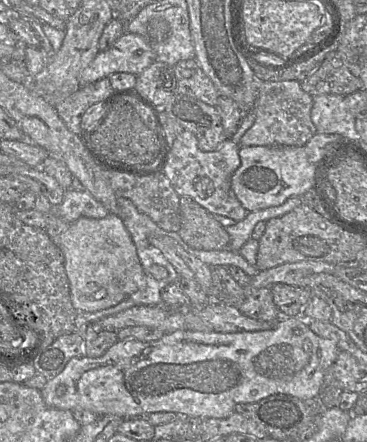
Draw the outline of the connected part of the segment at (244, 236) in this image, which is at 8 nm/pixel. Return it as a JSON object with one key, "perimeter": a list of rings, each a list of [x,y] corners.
{"perimeter":[[[293,196],[279,206],[249,212],[243,220],[225,228],[230,236],[230,243],[226,250],[239,251],[251,238],[252,231],[258,222],[267,222],[272,218],[281,217],[301,204],[301,196]]]}

